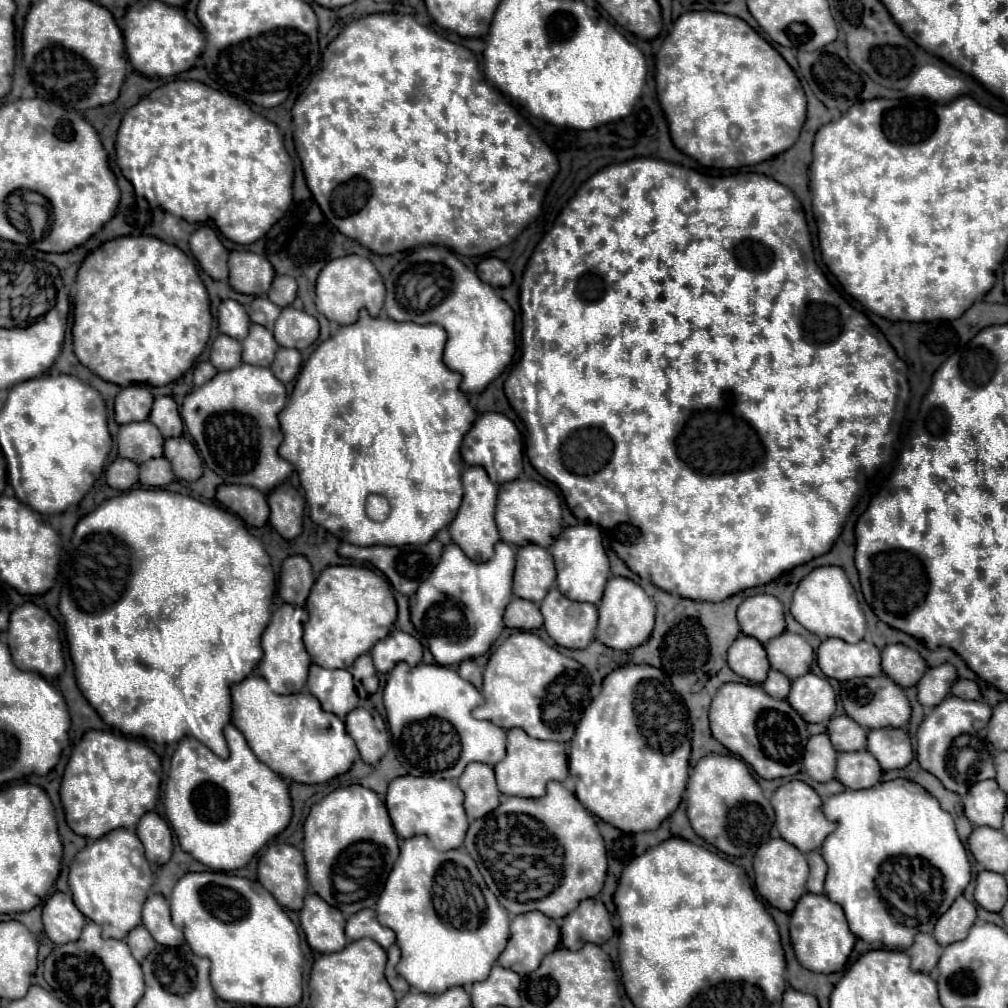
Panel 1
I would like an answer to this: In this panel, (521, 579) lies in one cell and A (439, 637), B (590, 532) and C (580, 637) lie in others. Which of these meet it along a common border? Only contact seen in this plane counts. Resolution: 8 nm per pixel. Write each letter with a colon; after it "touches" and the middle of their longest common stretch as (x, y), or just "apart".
A: touches (513, 572)
B: touches (554, 566)
C: touches (546, 593)

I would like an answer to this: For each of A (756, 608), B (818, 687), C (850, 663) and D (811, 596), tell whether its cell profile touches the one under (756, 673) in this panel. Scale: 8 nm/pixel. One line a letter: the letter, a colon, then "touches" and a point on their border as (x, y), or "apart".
A: touches (752, 637)
B: apart
C: apart
D: apart

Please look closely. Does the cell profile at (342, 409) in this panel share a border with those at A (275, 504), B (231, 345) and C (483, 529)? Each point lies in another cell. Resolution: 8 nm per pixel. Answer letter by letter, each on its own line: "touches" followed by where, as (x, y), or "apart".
A: touches (304, 501)
B: apart
C: touches (461, 500)

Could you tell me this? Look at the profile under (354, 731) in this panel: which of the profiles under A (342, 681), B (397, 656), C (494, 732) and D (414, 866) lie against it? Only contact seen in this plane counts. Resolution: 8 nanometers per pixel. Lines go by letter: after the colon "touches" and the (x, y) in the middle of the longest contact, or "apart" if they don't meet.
A: touches (348, 714)
B: apart
C: touches (390, 734)
D: apart

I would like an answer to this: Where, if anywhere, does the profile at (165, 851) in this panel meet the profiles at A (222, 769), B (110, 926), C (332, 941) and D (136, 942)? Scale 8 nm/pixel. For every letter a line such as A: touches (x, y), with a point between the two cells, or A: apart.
A: touches (170, 827)
B: touches (143, 848)
C: apart
D: apart

